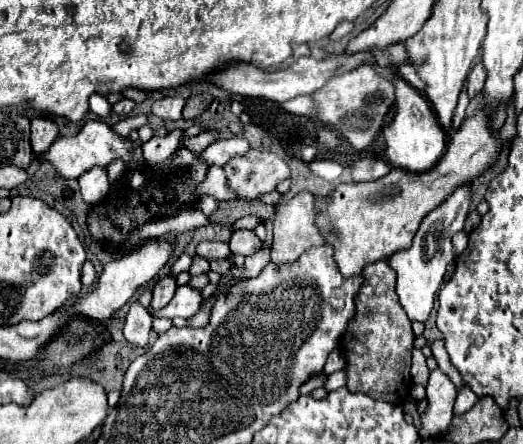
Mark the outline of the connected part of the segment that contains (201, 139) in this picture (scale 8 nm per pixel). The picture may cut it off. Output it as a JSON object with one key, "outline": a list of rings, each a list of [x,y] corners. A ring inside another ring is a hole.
{"outline":[[[206,131],[206,133],[200,133],[196,137],[182,141],[182,145],[188,147],[192,153],[202,153],[210,143],[214,143],[214,139],[216,139],[216,131]]]}

